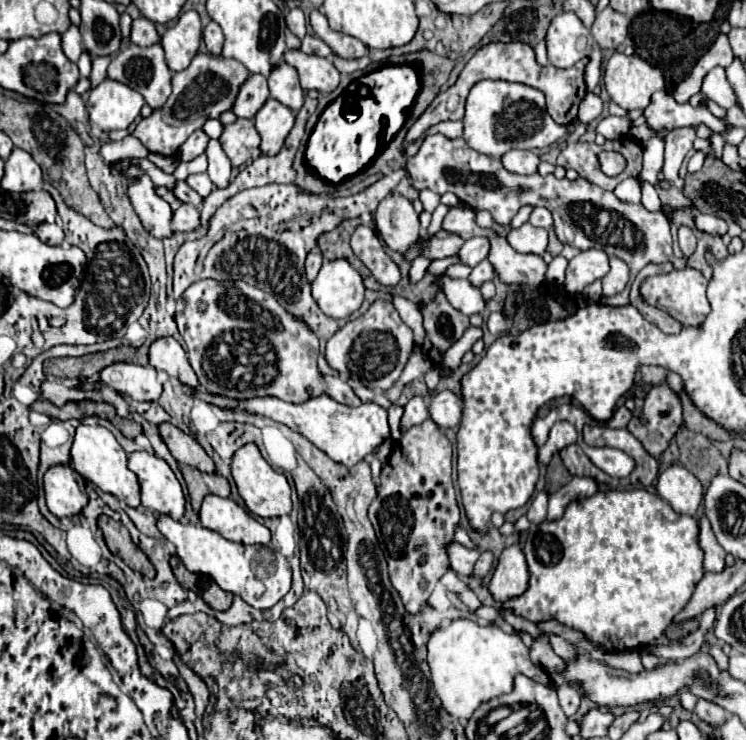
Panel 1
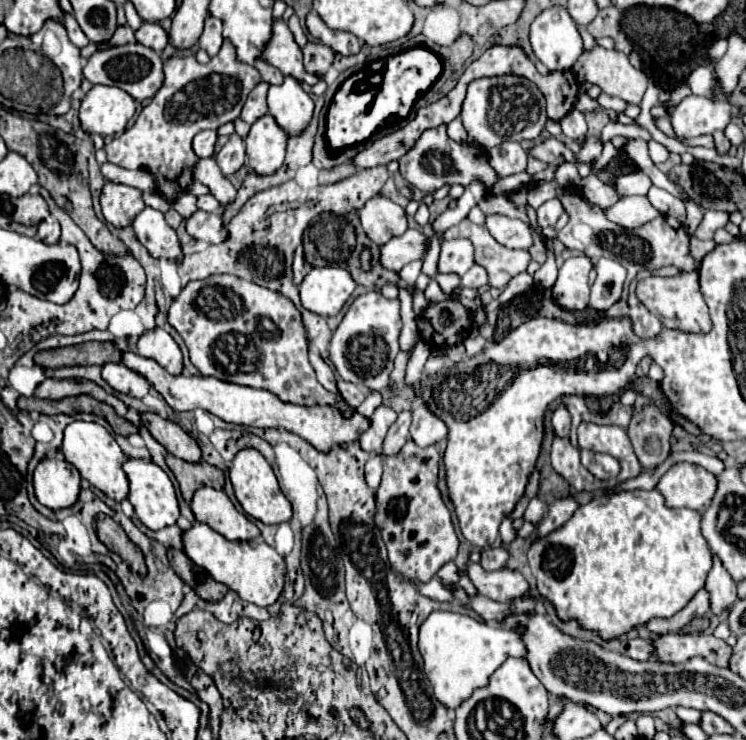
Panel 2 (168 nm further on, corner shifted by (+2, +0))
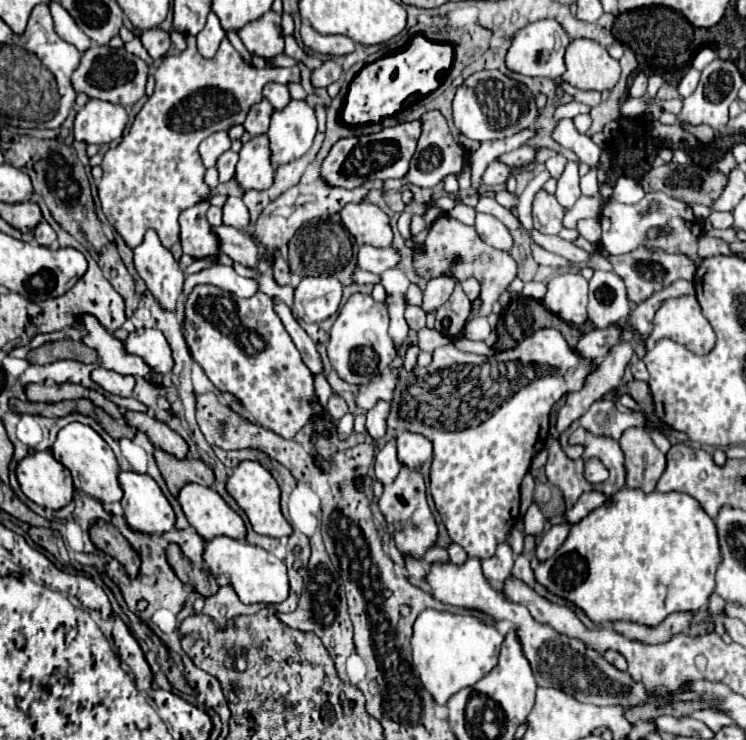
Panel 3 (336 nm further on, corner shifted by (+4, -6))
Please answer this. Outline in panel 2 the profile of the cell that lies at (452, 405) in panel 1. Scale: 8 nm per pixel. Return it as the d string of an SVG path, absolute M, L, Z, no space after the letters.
M419 404L413 408L413 424L411 424L411 438L417 446L431 446L447 436L447 424L435 416L427 404Z

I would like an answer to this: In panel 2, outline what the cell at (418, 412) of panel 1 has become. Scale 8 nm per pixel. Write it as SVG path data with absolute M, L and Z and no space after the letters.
M409 410L399 412L397 422L389 428L389 434L383 442L383 454L385 456L393 456L393 454L397 454L397 450L401 450L401 446L409 438L409 426L411 426L411 412Z

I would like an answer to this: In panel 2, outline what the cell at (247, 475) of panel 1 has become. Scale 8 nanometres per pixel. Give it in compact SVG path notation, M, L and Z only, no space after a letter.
M245 448L245 450L237 452L237 456L233 458L233 466L229 470L229 478L231 478L231 484L235 488L235 496L237 496L239 504L243 506L243 510L251 518L261 520L263 524L289 522L289 518L291 518L291 502L281 492L281 488L277 484L277 478L273 474L273 468L269 466L269 462L263 458L263 454L259 450Z

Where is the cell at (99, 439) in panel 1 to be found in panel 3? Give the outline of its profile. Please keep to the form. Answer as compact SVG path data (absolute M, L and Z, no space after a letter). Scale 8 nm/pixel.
M71 422L65 428L59 430L55 444L51 446L51 452L55 460L59 460L73 476L75 488L83 490L85 494L101 500L101 502L119 502L123 498L123 490L117 482L119 464L113 454L113 450L107 446L107 442L91 428L79 422Z

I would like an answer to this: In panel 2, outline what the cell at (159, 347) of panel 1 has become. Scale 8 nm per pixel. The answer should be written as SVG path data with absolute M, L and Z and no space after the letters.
M153 328L145 332L137 342L137 352L143 358L155 360L159 366L163 366L169 374L179 376L183 372L183 354L179 344L171 338L169 332L163 328Z

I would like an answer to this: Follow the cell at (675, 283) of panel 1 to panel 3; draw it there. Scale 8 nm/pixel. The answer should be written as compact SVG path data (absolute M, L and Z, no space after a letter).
M693 294L681 296L681 298L671 298L661 304L661 308L653 320L653 332L645 340L645 350L651 350L657 344L657 340L661 340L661 338L671 338L677 344L683 344L693 354L709 354L715 346L715 332L713 332L711 324L707 322L707 318L701 314L701 306Z

